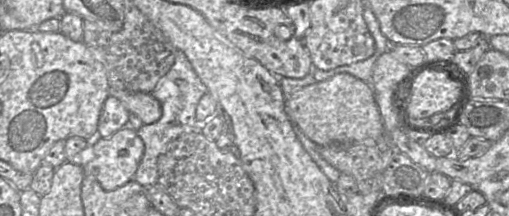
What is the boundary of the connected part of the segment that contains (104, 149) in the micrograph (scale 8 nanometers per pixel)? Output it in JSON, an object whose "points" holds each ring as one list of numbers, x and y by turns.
{"points":[[123,128,108,138,97,137,80,153,72,163,80,165,85,176,94,177,105,191,112,191,133,181,144,153,144,142,136,130]]}

